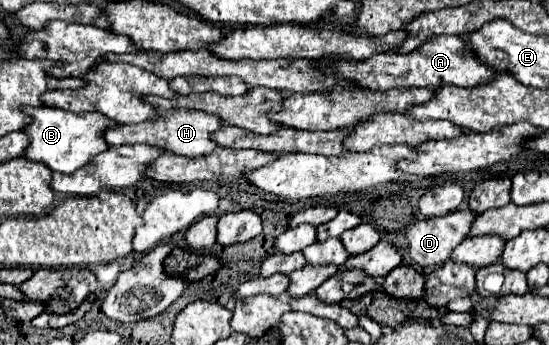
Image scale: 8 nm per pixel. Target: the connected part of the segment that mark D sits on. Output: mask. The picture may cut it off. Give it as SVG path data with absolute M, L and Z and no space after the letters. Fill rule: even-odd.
M457 210L453 214L427 218L409 226L405 230L405 238L411 262L421 268L445 264L451 250L465 240L475 216L477 214L471 210Z

